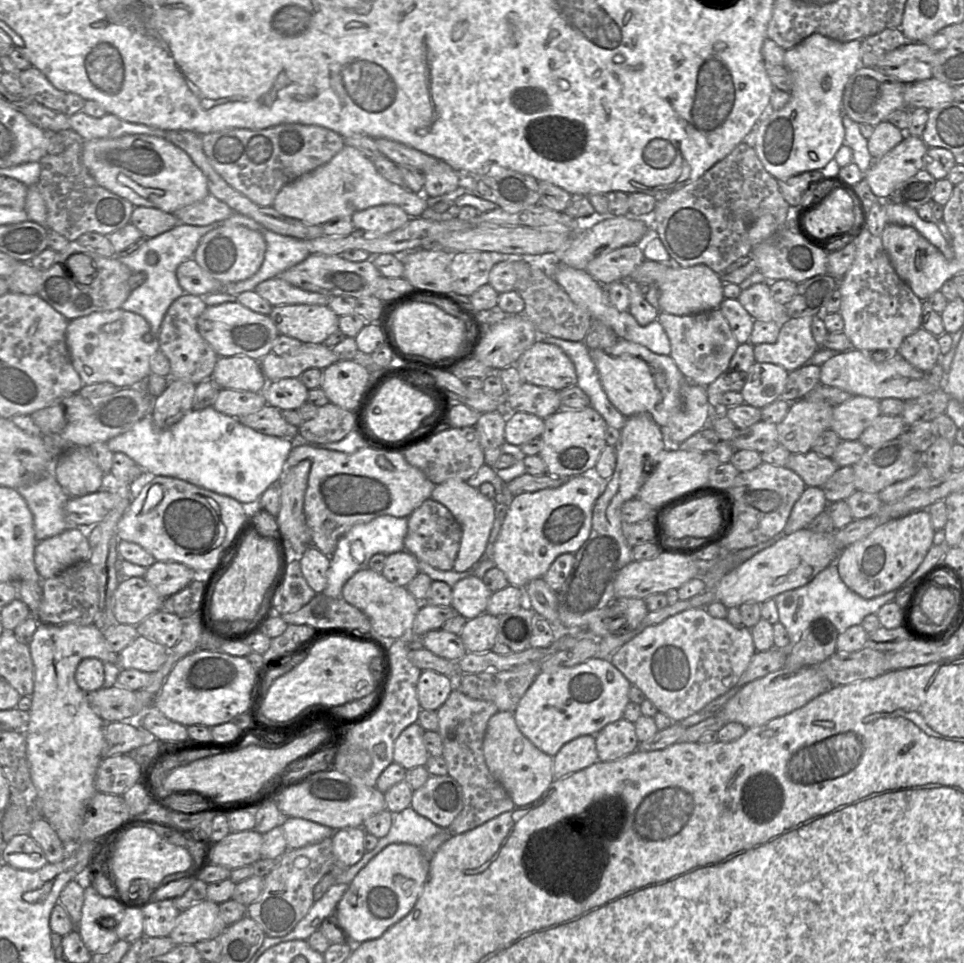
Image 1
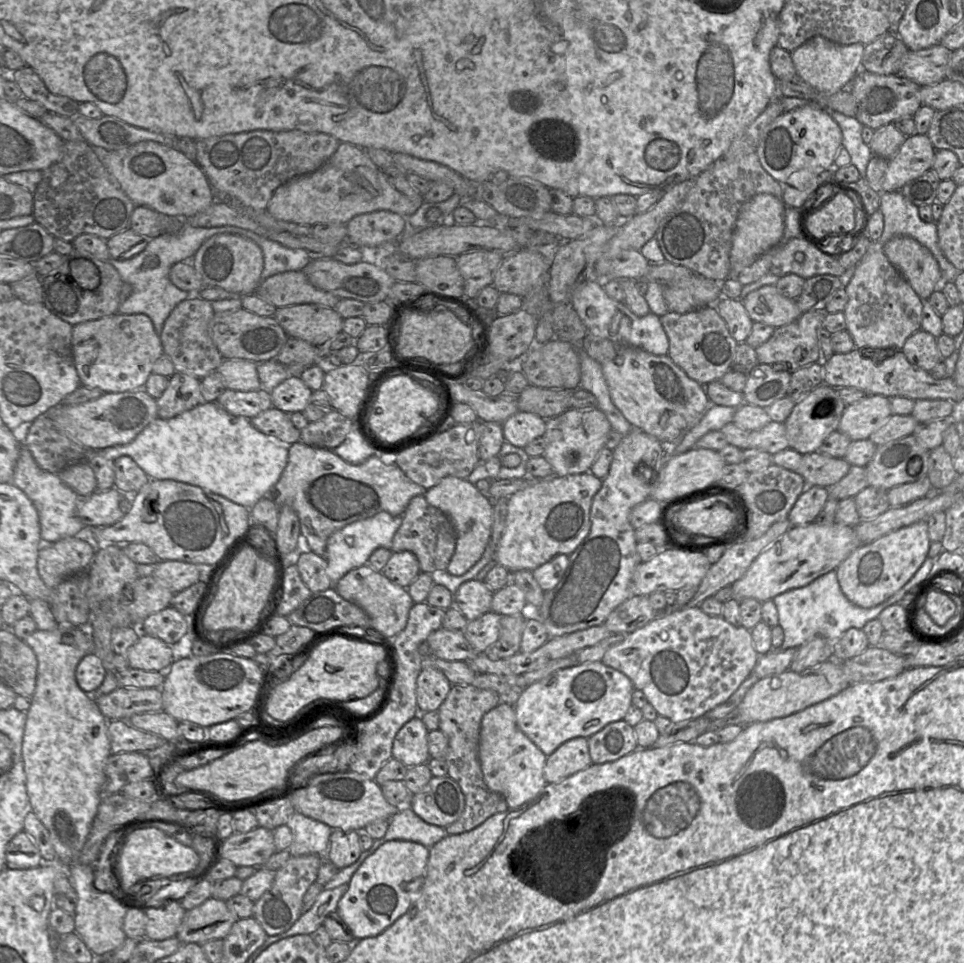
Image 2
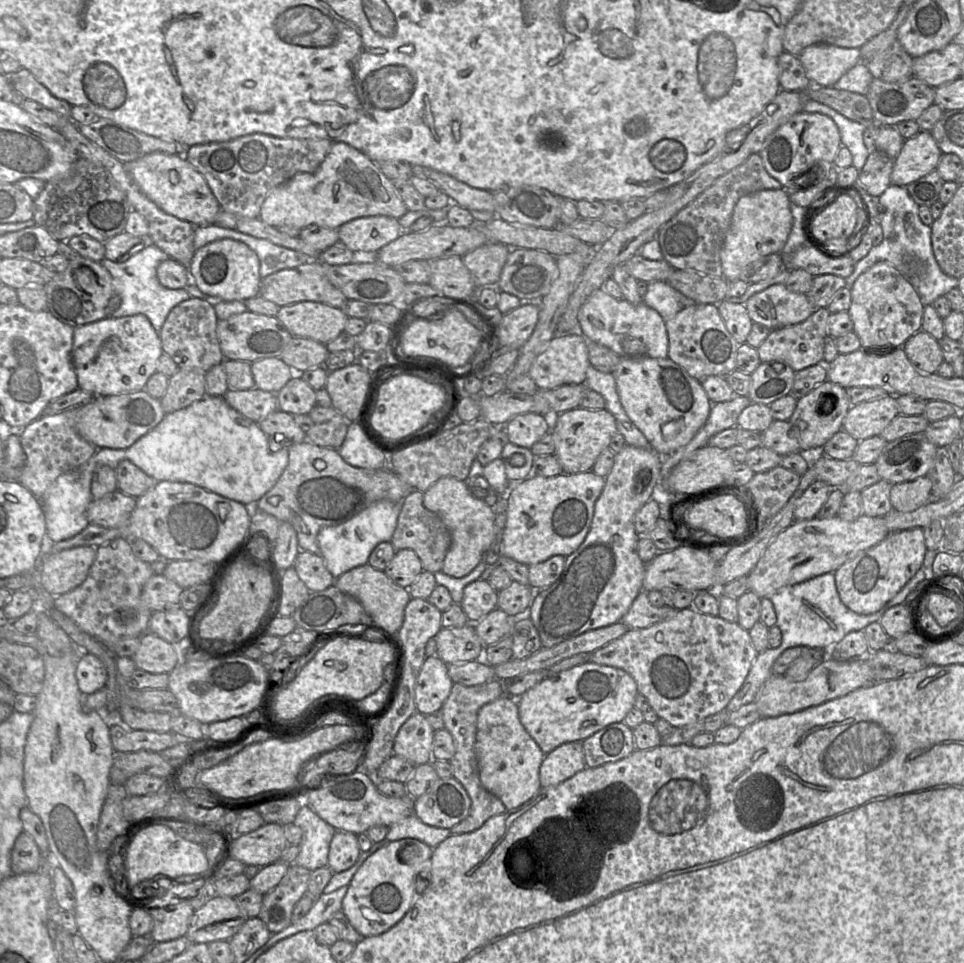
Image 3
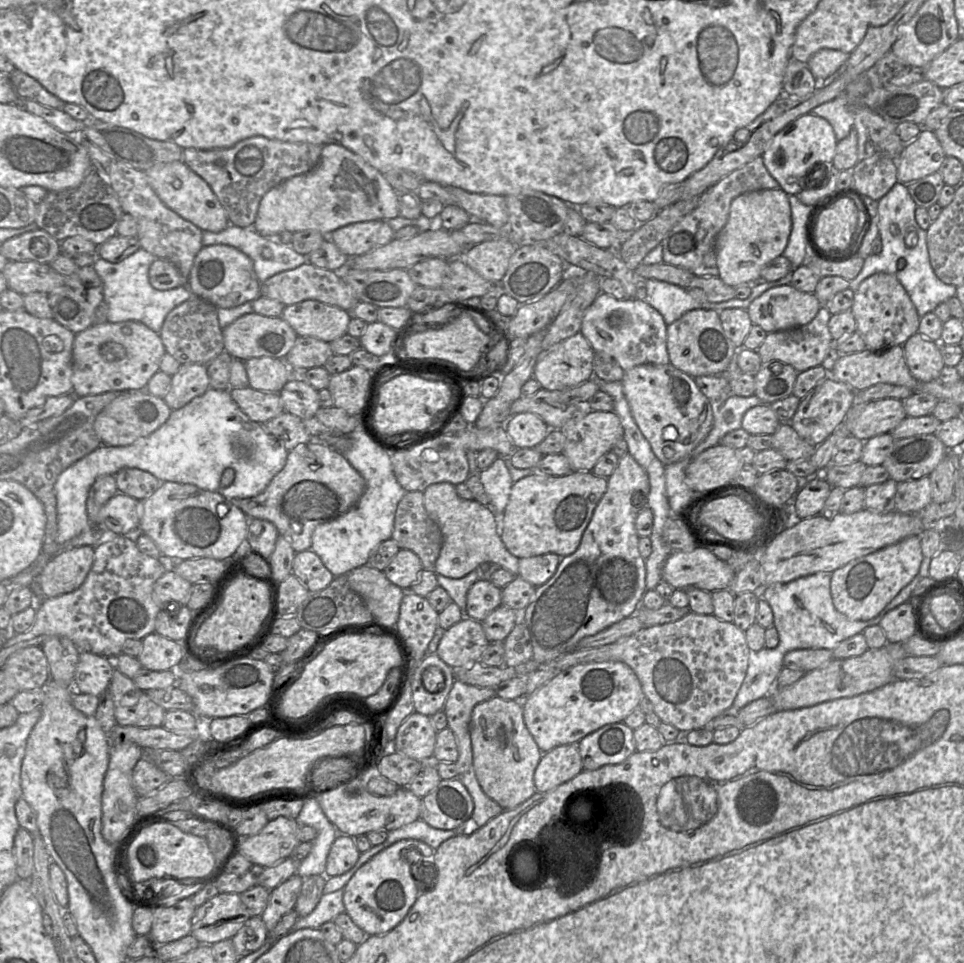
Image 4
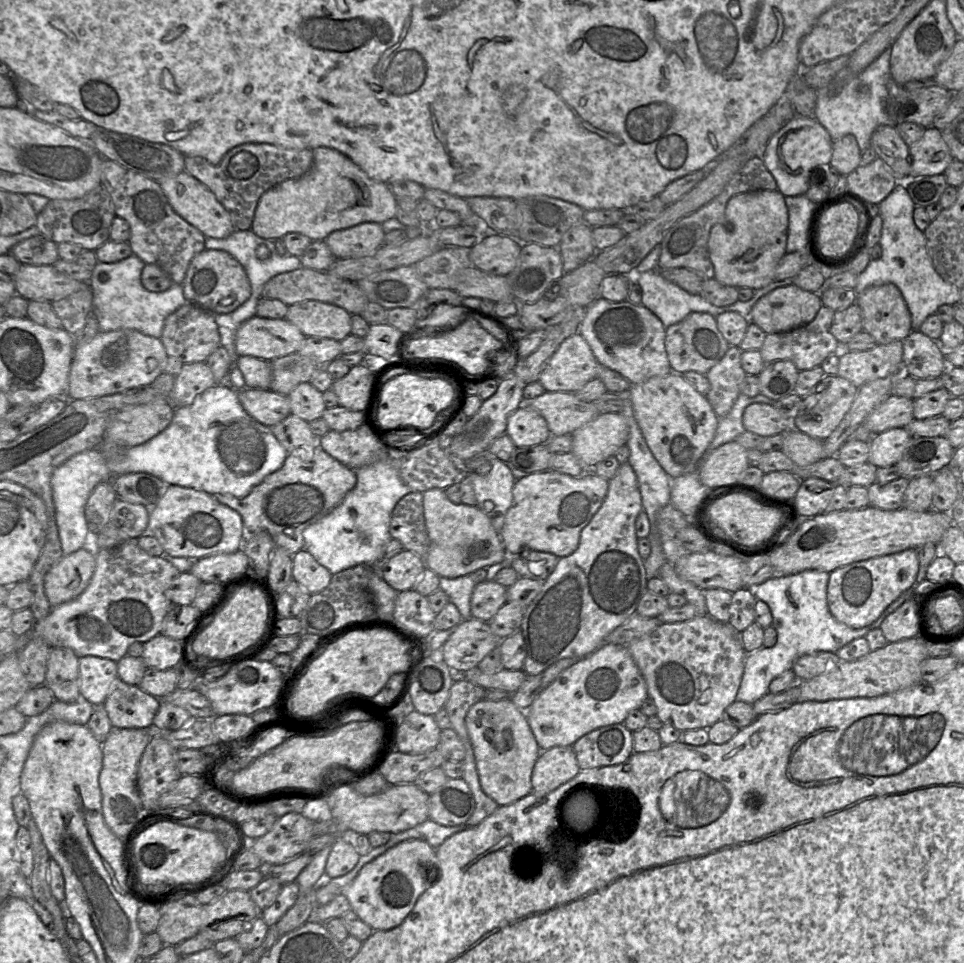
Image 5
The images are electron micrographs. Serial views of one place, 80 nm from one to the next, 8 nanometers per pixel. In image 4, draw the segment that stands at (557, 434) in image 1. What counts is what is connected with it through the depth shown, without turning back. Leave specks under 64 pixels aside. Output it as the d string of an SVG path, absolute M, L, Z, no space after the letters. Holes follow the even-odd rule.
M585 411L575 418L569 420L560 429L565 436L565 445L562 454L567 458L572 472L592 471L598 460L607 452L611 451L613 446L621 439L624 439L624 429L619 417L612 412L603 411Z

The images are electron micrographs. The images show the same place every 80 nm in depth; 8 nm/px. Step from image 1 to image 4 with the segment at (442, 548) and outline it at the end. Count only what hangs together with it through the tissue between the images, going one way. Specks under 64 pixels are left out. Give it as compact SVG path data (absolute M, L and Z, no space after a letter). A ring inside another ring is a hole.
M406 492L400 500L391 539L400 549L414 552L424 569L434 571L443 536L438 524L429 517L424 507L423 492Z

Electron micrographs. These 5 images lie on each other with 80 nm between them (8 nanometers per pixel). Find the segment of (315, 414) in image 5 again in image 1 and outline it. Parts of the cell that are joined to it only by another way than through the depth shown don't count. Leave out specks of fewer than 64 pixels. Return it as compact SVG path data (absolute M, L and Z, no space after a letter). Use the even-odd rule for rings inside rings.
M283 378L268 382L264 390L267 405L278 410L298 410L307 402L309 390L299 378Z

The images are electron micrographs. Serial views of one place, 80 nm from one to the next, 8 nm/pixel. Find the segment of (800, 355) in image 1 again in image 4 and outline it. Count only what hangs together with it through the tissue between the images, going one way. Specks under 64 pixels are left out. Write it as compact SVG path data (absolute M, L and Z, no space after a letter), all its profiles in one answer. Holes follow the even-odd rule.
M823 305L812 321L796 328L767 333L764 341L757 349L762 364L781 361L792 366L798 373L820 366L829 349L834 346L828 322L831 313Z

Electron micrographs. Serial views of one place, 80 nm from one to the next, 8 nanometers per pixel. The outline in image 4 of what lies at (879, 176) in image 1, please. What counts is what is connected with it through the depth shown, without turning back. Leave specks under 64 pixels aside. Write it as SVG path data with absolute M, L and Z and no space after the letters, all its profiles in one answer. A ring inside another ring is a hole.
M922 128L915 139L905 144L897 160L897 181L910 184L939 172L945 158L934 131Z

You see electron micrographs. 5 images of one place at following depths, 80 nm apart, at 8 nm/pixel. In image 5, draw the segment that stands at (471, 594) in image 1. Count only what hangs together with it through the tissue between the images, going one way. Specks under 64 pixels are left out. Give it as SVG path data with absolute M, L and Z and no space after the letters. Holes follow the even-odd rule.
M495 581L475 585L471 597L471 617L489 622L507 602L507 588Z

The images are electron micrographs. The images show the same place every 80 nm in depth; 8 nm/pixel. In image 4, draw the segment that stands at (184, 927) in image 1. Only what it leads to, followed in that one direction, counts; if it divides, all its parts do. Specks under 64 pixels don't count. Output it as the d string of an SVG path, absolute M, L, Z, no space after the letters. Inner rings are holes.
M219 893L197 907L192 919L193 935L200 944L213 945L232 939L251 917L237 893Z

